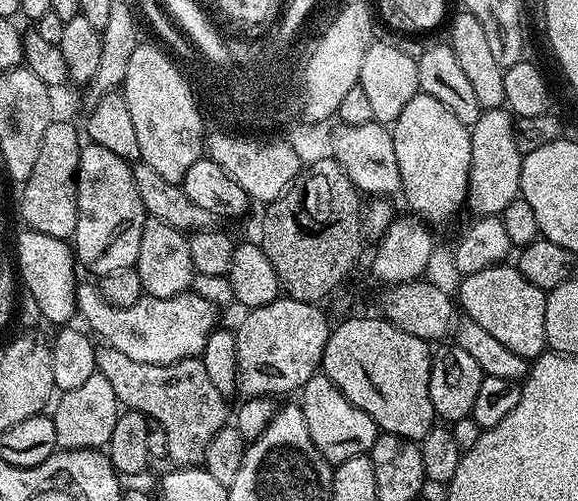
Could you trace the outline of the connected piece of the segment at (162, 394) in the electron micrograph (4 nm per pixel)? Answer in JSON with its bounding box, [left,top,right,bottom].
[97,346,227,468]

